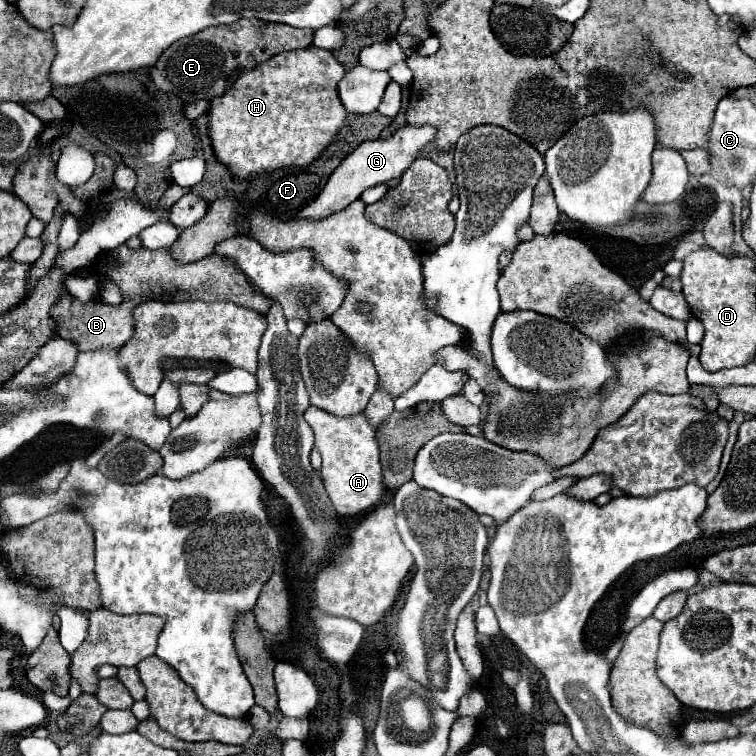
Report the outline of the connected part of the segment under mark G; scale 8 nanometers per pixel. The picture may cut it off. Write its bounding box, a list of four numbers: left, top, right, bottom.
[297,125,435,221]

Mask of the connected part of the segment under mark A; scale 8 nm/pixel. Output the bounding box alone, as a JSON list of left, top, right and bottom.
[305,405,385,515]

